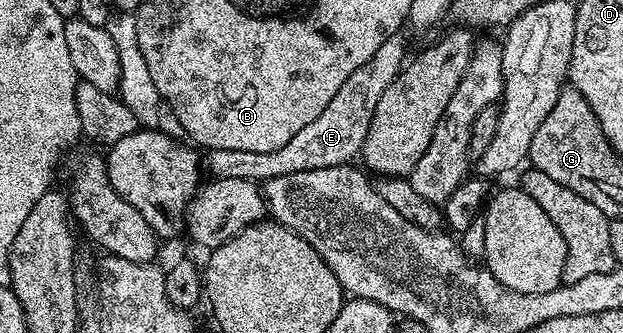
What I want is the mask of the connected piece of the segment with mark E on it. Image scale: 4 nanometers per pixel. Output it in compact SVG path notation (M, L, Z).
M396 33L387 38L387 40L384 41L382 46L379 47L379 50L375 51L374 55L372 55L371 59L367 61L363 66L359 67L358 70L354 72L354 74L349 75L347 79L343 81L343 84L341 87L339 87L339 90L335 91L334 98L331 99L329 103L327 103L327 107L324 108L323 114L319 115L318 118L313 119L311 123L307 123L306 127L303 127L302 130L298 132L294 136L294 138L291 139L290 142L285 143L283 147L278 149L278 151L269 151L269 152L251 152L251 151L227 151L226 149L215 149L212 150L209 154L209 165L207 161L207 167L209 170L209 167L213 174L211 174L214 178L231 178L231 179L243 179L244 181L252 181L254 183L264 183L269 181L271 178L277 178L279 175L291 175L296 172L300 171L307 171L307 170L325 170L327 167L333 167L333 166L341 166L345 164L350 164L353 160L356 160L358 158L358 155L360 154L360 151L362 149L363 143L366 141L367 137L367 131L370 129L370 121L373 118L374 115L374 109L378 105L379 99L383 95L383 91L387 89L387 87L390 86L390 83L394 81L394 79L398 76L398 74L401 72L406 57L405 57L405 43L402 39L402 34Z

